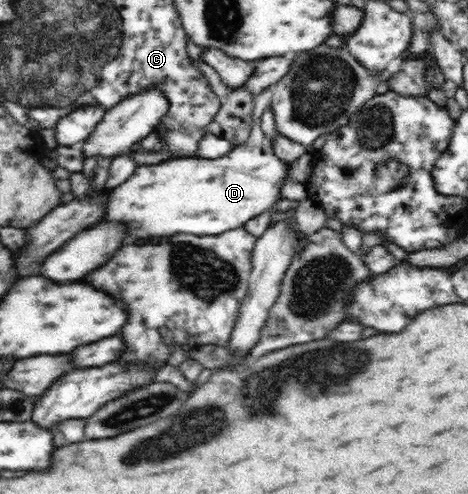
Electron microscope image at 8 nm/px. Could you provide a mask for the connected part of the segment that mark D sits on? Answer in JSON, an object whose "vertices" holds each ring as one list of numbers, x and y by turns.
{"vertices":[[274,84,255,94,252,134,248,142,236,145,230,154,215,159,198,156,138,165,132,176,113,187,98,187,82,172,70,171,69,192,73,200,91,198,99,202,101,213,94,225,117,224,126,241,130,241,128,236,150,240,174,236,178,232,210,236,268,210,268,204,280,198,277,184,288,170,288,166,274,156,272,143,260,128,261,116,271,105,272,86]]}

